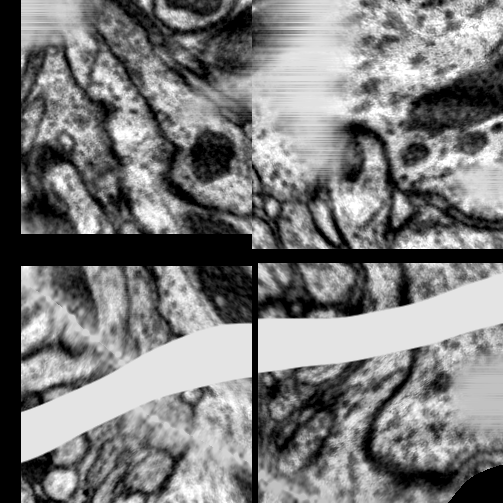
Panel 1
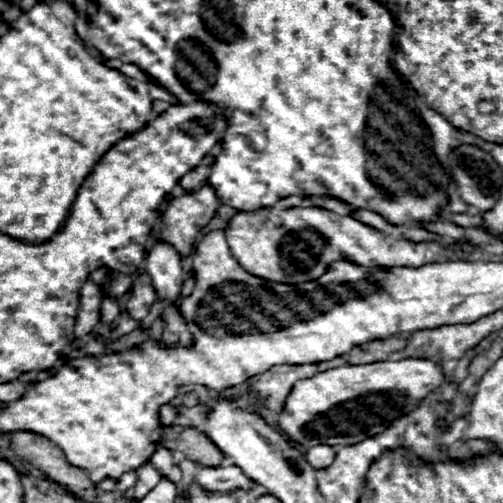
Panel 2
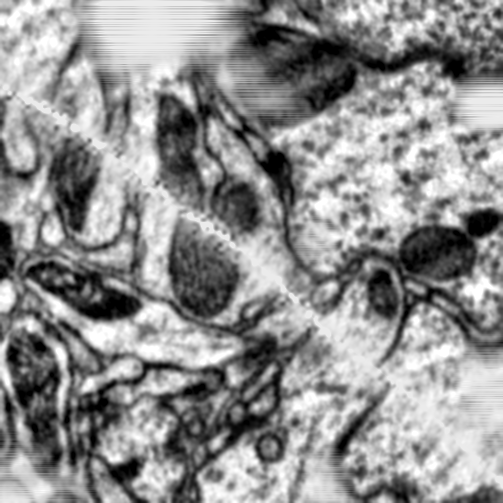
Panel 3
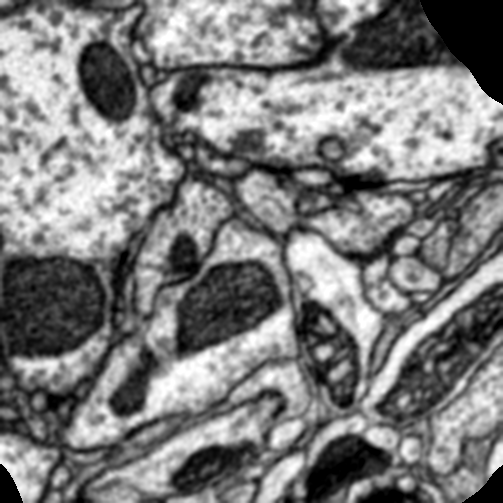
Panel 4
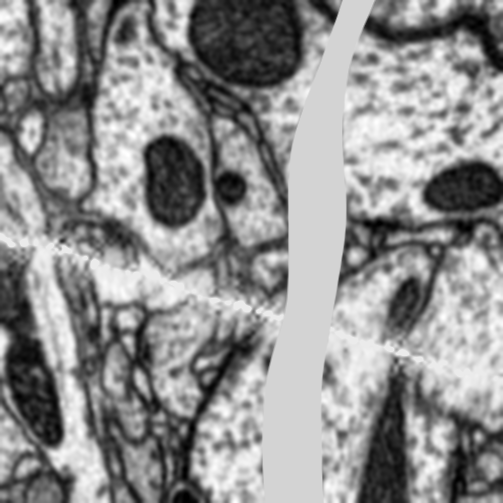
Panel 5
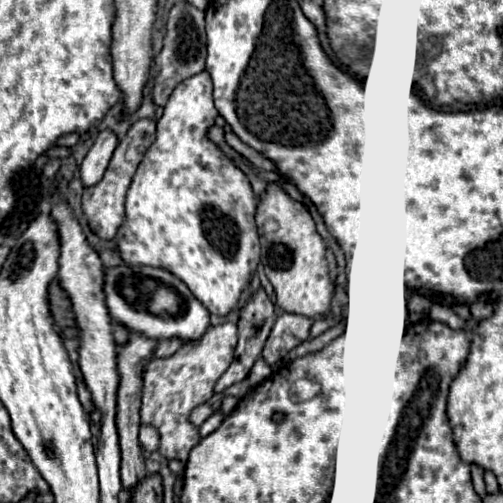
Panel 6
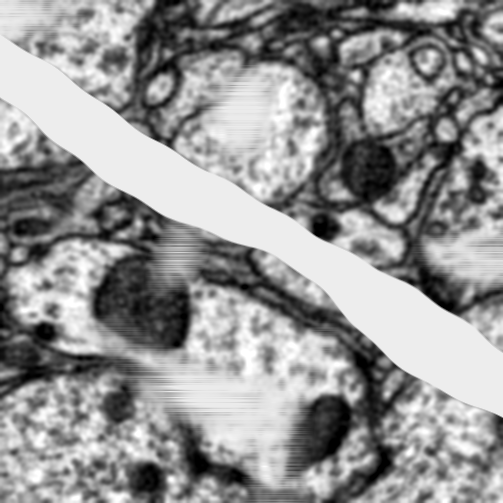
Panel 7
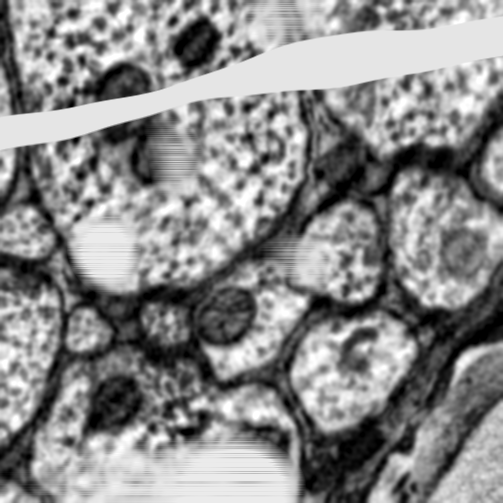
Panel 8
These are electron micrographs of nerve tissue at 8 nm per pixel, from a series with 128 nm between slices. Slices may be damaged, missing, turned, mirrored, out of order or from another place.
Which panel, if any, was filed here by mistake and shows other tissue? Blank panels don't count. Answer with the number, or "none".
8

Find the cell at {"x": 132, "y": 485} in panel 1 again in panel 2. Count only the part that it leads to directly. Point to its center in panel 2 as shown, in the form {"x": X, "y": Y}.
{"x": 163, "y": 459}

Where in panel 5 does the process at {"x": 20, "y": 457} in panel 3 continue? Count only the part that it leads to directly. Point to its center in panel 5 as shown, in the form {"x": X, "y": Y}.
{"x": 24, "y": 470}

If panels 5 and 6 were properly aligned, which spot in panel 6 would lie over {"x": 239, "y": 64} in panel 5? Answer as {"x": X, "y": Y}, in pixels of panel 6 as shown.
{"x": 278, "y": 123}

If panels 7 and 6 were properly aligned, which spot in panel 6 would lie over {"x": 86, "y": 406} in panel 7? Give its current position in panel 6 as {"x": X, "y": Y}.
{"x": 428, "y": 17}

